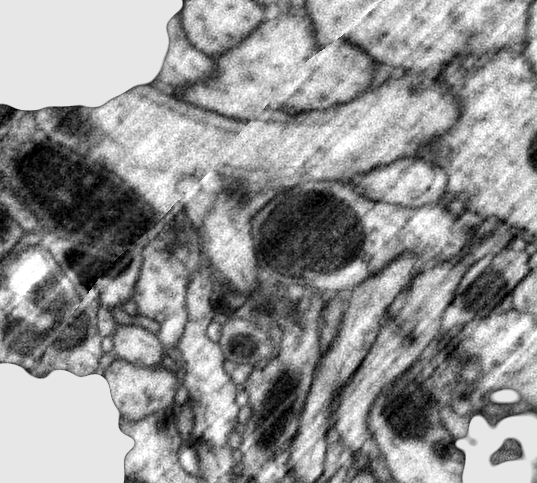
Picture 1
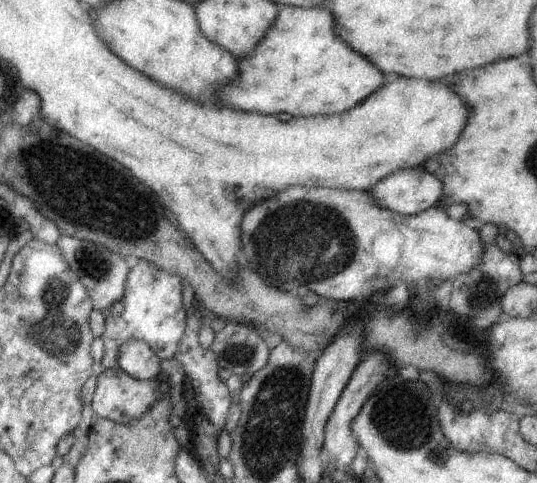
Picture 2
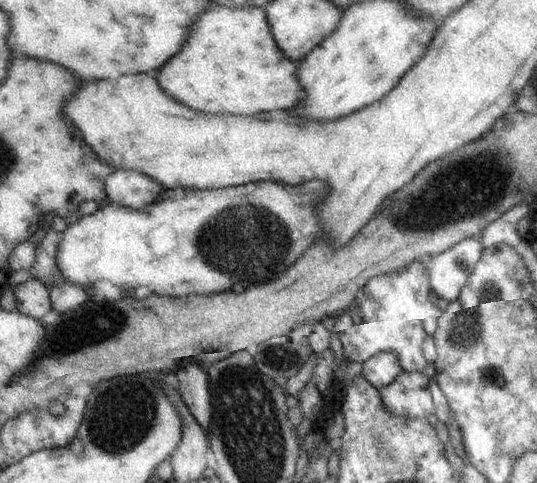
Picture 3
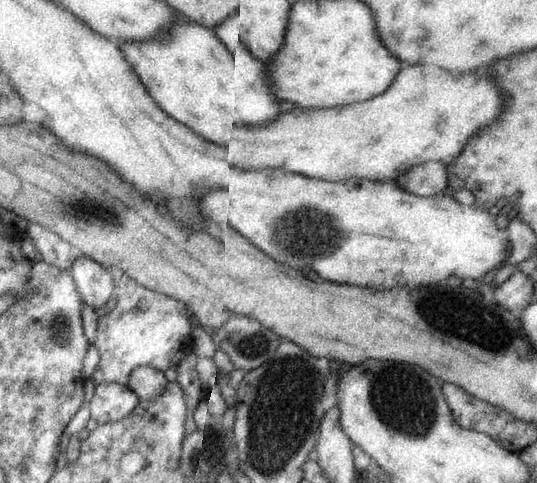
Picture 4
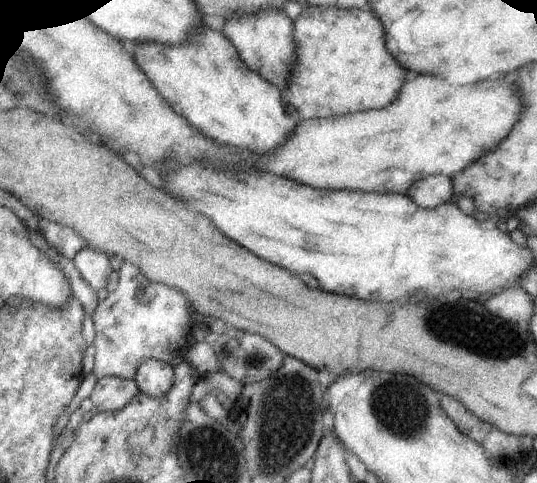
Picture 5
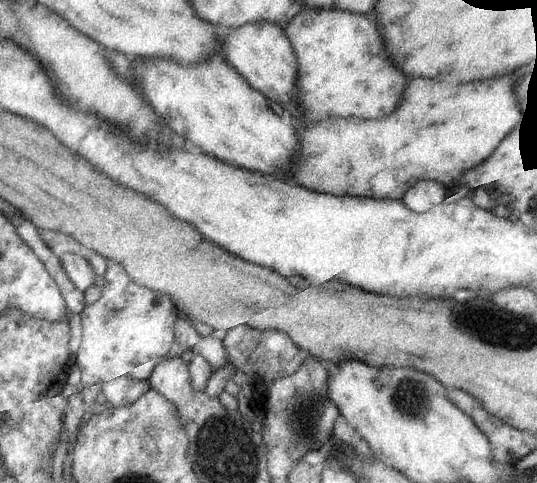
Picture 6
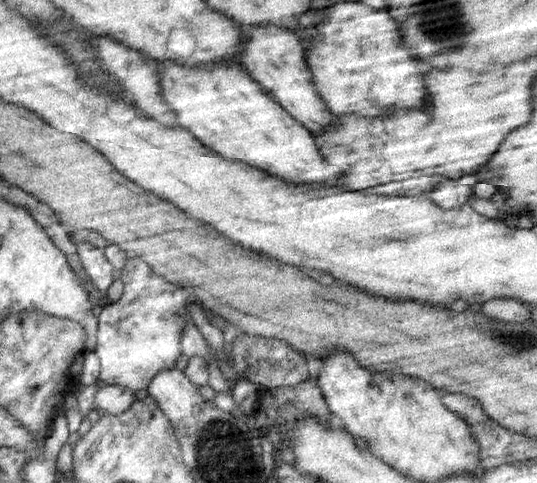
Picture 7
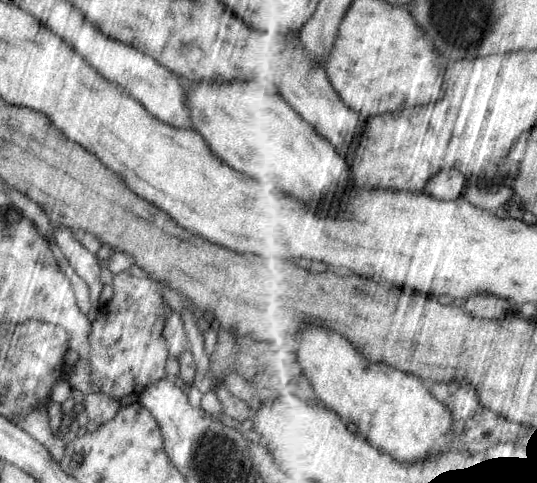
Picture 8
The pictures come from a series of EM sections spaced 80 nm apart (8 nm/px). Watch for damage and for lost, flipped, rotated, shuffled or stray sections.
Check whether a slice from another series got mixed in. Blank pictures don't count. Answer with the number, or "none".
none

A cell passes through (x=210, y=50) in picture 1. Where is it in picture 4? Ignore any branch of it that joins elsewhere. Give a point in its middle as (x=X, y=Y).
(x=260, y=15)

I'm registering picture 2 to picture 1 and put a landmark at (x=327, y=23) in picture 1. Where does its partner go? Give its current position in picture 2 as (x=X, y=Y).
(x=333, y=15)

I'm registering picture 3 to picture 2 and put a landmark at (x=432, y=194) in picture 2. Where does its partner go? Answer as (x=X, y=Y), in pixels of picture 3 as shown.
(x=116, y=192)

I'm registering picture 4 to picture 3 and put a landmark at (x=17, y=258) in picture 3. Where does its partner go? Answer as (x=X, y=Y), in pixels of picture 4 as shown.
(x=532, y=249)

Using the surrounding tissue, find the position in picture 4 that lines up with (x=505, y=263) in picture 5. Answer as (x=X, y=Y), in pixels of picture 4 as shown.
(x=506, y=252)

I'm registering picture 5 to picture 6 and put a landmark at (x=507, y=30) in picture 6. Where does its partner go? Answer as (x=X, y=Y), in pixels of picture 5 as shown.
(x=519, y=25)

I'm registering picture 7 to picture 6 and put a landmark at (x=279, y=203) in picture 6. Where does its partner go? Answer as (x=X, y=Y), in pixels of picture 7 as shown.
(x=300, y=200)

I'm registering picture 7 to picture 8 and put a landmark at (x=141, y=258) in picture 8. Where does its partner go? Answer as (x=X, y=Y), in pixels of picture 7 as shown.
(x=150, y=254)

